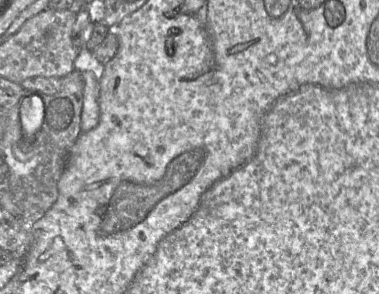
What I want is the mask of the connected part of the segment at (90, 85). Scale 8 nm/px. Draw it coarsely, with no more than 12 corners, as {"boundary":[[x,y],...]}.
{"boundary":[[85,70],[81,131],[100,119],[99,70]]}

